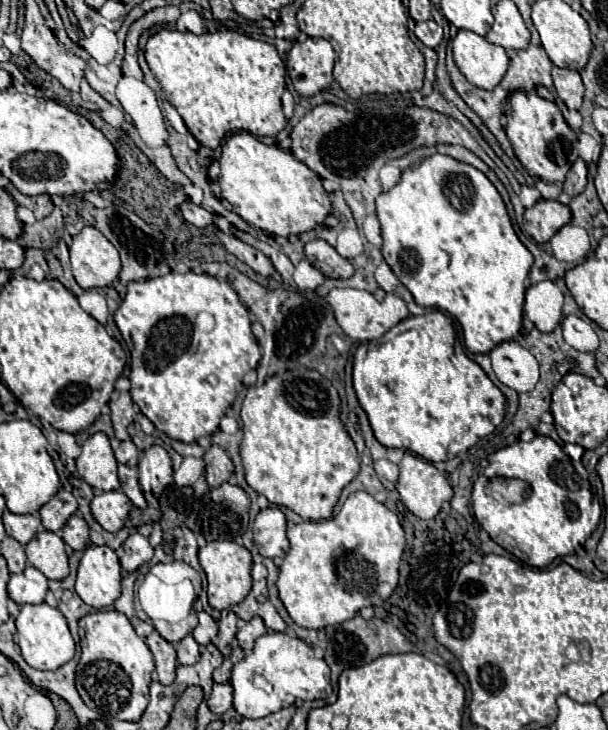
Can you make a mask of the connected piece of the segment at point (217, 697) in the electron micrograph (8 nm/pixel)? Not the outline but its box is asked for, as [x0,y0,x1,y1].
[208,683,232,713]

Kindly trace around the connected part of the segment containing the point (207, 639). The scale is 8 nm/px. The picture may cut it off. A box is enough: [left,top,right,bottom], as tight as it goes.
[194,613,218,645]

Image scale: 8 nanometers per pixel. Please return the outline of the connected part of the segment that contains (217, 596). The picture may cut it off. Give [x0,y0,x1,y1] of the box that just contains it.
[198,541,252,609]

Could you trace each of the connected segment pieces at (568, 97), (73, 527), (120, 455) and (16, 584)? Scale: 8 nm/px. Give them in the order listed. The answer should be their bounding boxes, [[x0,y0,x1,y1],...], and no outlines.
[[552,67,584,109],[60,515,90,549],[116,439,140,467],[8,565,48,605]]

